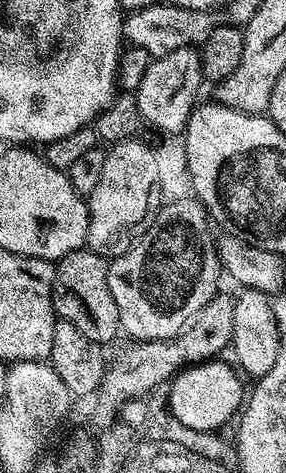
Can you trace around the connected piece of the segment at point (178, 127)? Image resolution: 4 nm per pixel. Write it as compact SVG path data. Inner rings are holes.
M185 46L163 57L154 58L148 64L141 83L133 90L137 111L143 116L144 126L152 125L159 133L182 134L200 100L199 88L202 85L205 85L205 78L201 71L198 48Z

